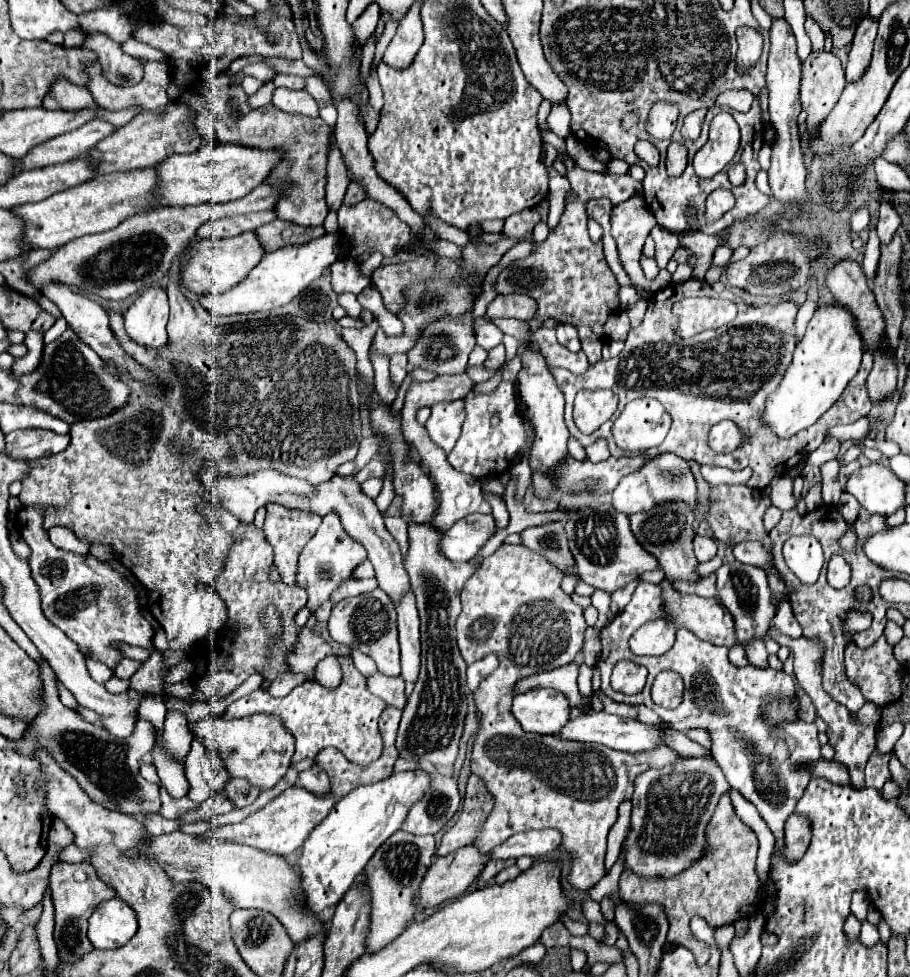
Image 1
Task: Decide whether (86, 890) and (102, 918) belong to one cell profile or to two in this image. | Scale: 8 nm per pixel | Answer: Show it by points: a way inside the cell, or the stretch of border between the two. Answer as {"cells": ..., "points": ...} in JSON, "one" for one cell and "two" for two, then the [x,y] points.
{"cells":"two","points":[[93,949],[87,935],[90,916],[105,899],[117,897]]}

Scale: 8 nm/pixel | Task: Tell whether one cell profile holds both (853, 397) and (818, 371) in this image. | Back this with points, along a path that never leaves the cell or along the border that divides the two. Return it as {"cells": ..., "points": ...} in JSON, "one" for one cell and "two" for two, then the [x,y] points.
{"cells":"two","points":[[806,430],[806,428],[811,428],[817,423],[840,399],[846,386],[848,386],[850,380],[856,376],[860,369],[863,351]]}

